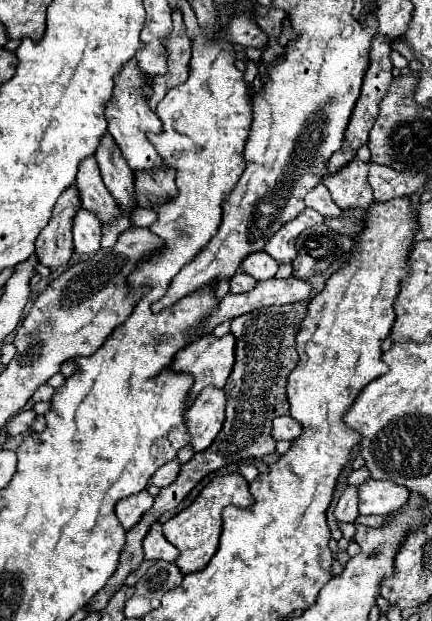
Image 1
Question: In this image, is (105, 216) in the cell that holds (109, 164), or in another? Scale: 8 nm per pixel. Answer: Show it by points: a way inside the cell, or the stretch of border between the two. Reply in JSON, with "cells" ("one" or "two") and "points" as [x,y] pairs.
{"cells":"two","points":[[94,155],[96,156],[102,179],[119,206]]}

